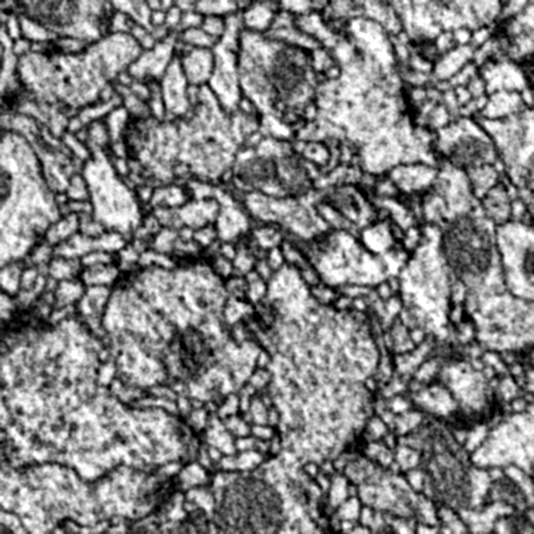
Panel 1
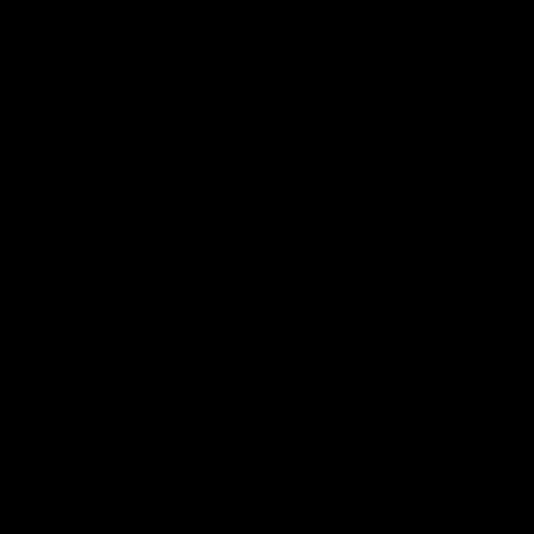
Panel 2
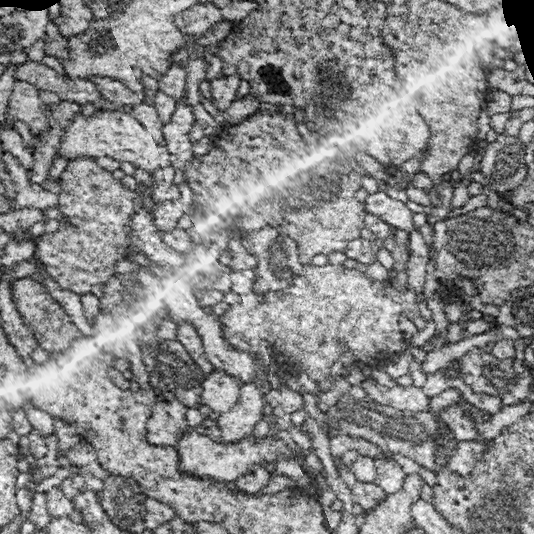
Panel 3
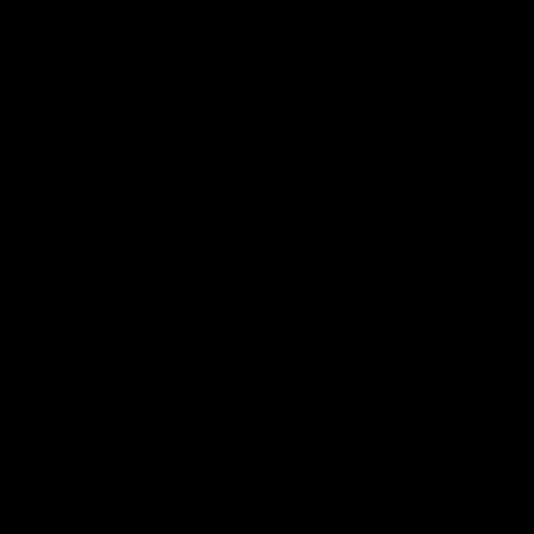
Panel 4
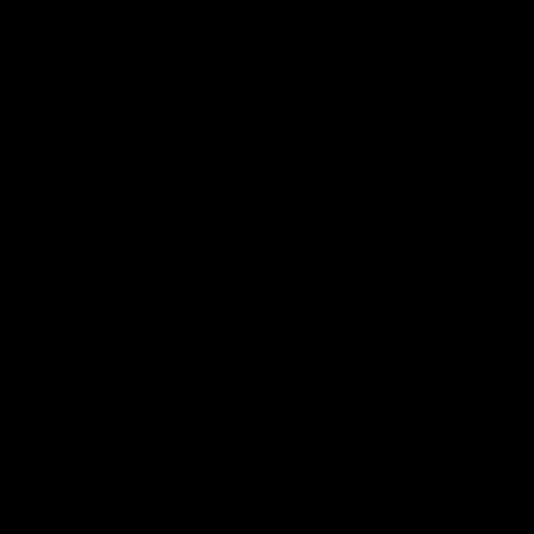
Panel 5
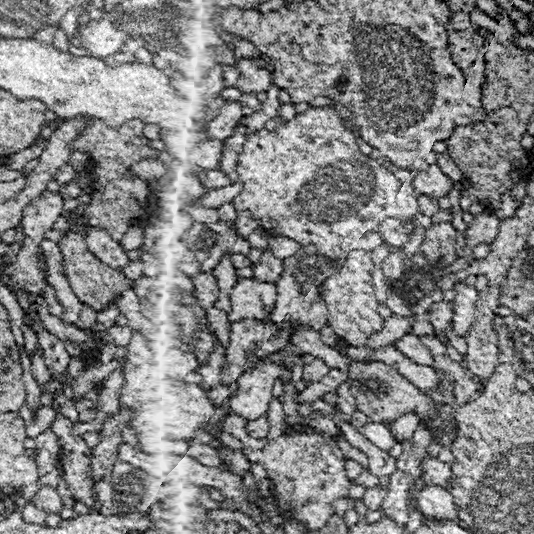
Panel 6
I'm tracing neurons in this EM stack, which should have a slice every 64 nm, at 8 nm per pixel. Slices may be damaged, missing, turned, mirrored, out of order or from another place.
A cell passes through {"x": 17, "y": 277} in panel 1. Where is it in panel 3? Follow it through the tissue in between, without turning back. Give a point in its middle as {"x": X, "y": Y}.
{"x": 198, "y": 20}

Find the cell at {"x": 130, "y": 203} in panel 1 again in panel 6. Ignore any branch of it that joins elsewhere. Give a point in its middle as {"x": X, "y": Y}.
{"x": 71, "y": 86}

